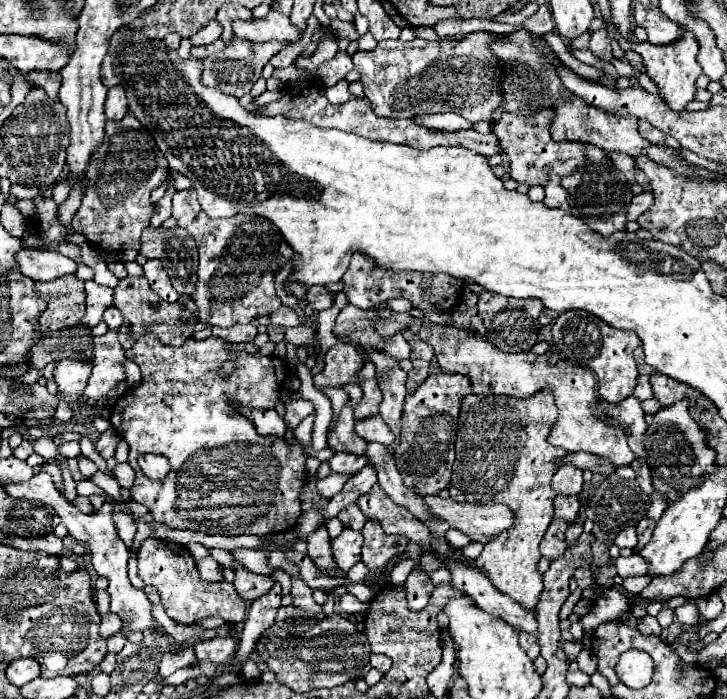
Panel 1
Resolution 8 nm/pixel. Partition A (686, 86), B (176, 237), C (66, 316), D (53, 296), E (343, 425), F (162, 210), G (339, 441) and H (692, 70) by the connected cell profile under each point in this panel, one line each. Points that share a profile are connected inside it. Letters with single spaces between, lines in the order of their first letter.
A H
B
C D
E G
F

